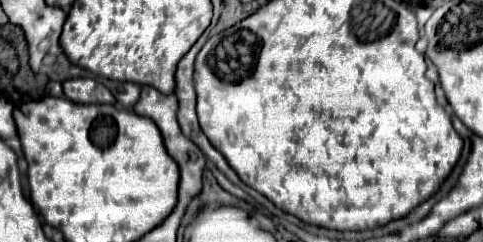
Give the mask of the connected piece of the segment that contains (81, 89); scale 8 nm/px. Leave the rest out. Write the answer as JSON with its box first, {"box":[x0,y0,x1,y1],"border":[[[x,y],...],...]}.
{"box":[64,79,114,105],"border":[[[68,79],[64,81],[64,95],[74,103],[110,103],[114,105],[114,95],[94,79]]]}

